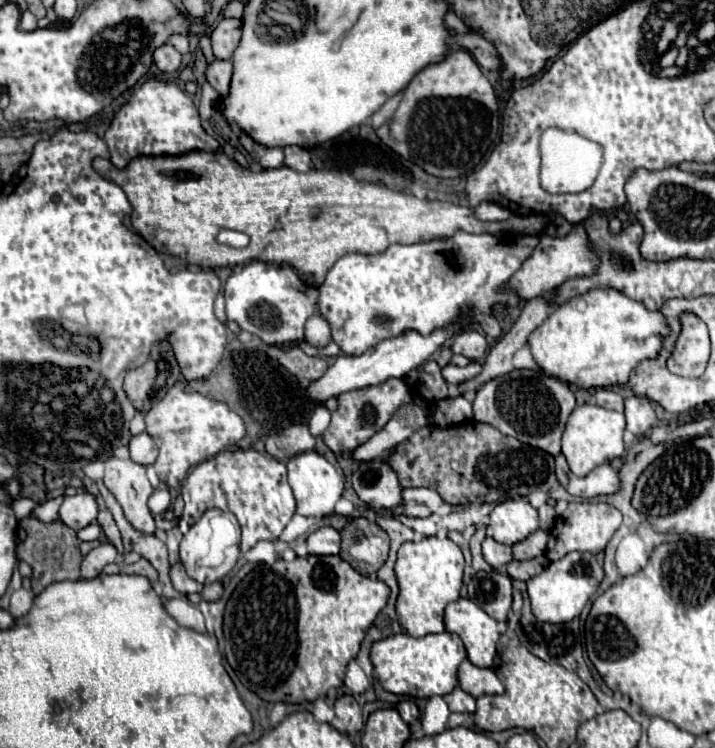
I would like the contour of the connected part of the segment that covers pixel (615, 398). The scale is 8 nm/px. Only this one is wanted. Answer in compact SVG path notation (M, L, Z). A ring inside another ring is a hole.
M596 389L594 393L596 397L596 405L604 407L604 409L614 409L614 411L624 411L624 399L620 393L610 391L610 389Z

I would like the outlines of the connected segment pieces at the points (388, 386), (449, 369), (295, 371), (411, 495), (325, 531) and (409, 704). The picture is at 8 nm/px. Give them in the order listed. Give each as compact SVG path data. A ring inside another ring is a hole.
M388 379L382 385L342 393L342 395L338 395L338 409L332 413L330 427L324 431L322 439L336 455L352 453L360 443L364 443L376 431L380 431L400 405L410 403L410 401L414 401L414 395L408 391L408 387L402 379Z
M470 361L466 367L458 367L454 363L448 363L444 369L442 369L442 375L446 379L446 383L450 385L458 385L466 379L472 379L474 375L478 375L482 371L482 365L476 363L476 361Z
M264 347L264 351L272 357L278 359L294 377L304 377L308 381L314 381L324 375L328 369L328 361L324 357L308 357L302 349L294 347L290 351L282 351L278 347Z
M404 489L402 491L402 515L428 517L444 505L442 497L432 489Z
M322 527L308 535L308 553L310 555L338 555L342 535L334 527Z
M402 701L396 705L396 709L408 725L415 723L420 717L419 708L414 701Z

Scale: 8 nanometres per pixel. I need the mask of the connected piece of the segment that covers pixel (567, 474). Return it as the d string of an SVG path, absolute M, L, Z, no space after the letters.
M558 455L556 457L556 477L560 481L560 485L574 497L582 497L582 499L592 499L596 495L612 495L612 493L618 493L620 491L620 473L618 469L614 469L612 465L600 465L596 467L590 475L586 477L576 477L570 469L568 469L568 463L566 463L566 457L564 455Z

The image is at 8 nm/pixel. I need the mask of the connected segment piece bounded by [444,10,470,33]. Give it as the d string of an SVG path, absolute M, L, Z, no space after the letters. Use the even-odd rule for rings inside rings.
M449 10L446 13L444 17L444 23L449 29L457 33L464 33L470 30L452 10Z

